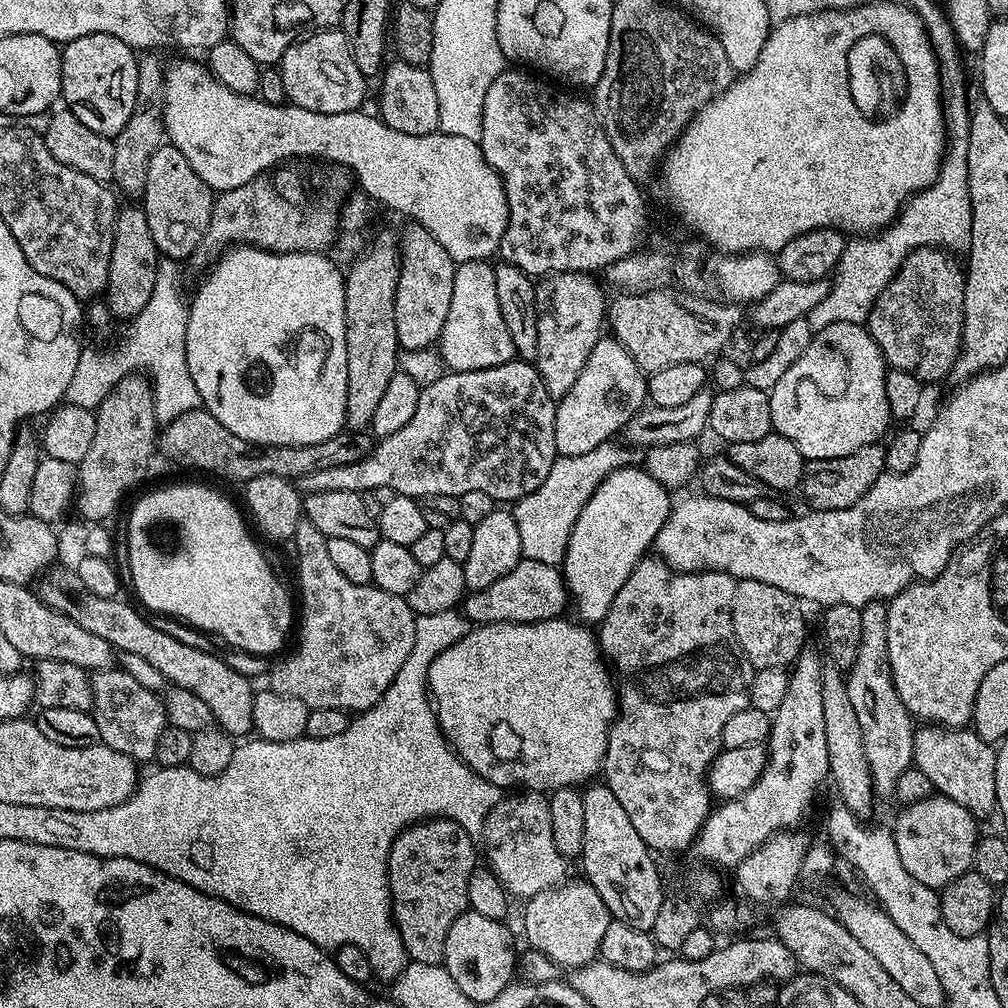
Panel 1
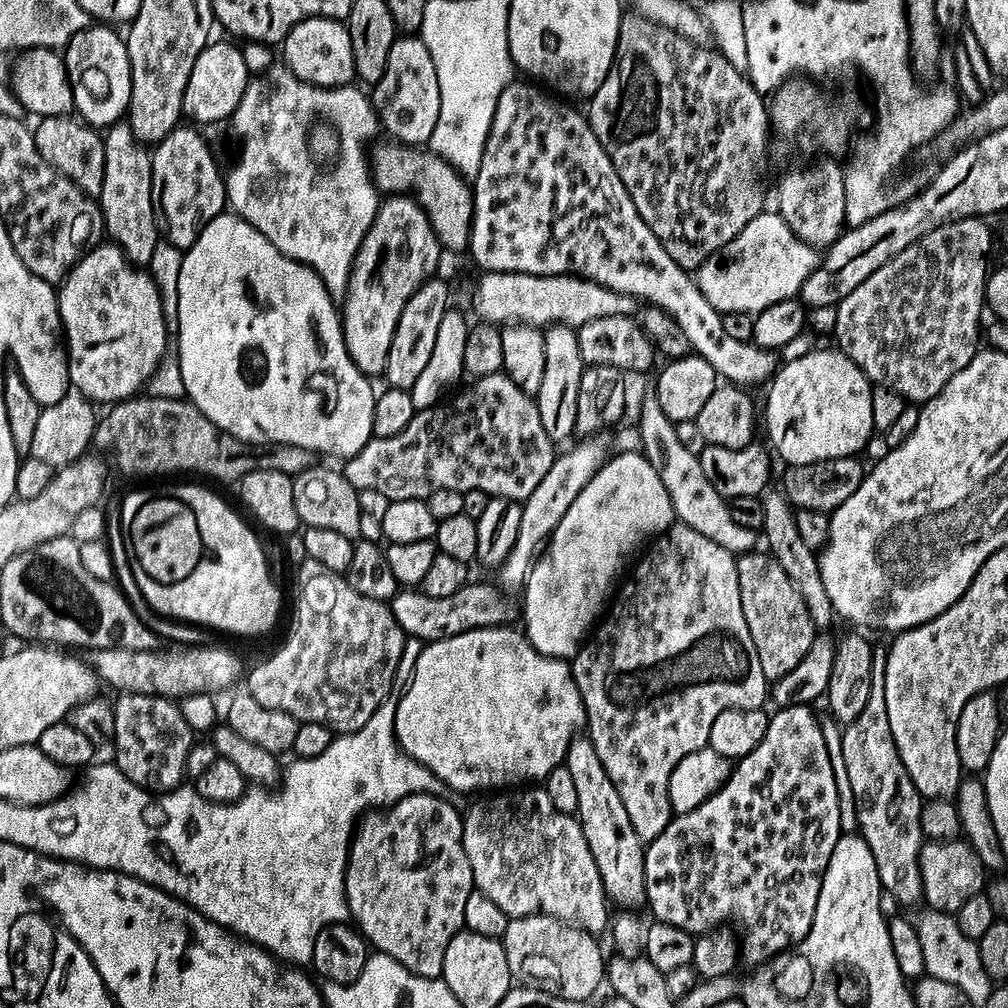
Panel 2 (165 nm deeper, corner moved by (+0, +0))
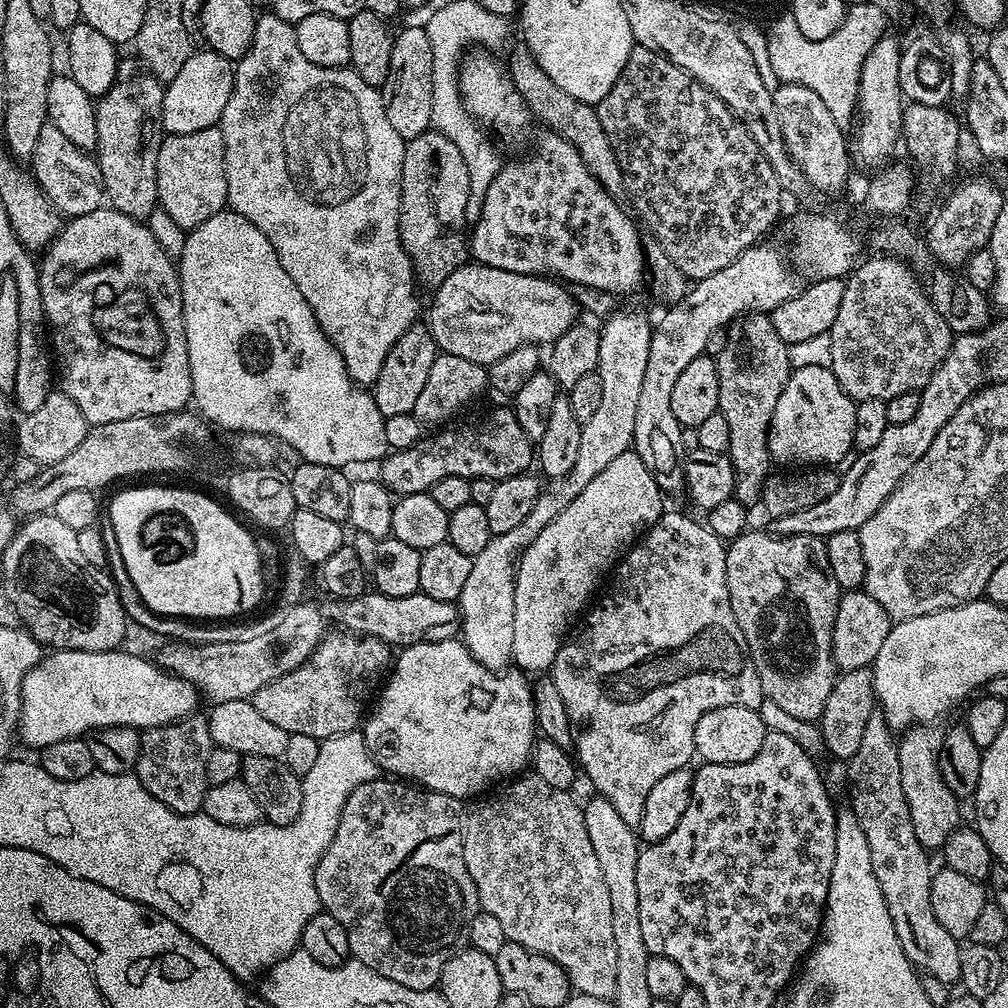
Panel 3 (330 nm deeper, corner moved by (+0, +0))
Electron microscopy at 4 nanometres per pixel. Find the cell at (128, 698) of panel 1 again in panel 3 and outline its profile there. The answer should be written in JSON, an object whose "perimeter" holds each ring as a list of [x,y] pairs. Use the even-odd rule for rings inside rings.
{"perimeter":[[[193,714],[185,716],[182,720],[175,720],[173,724],[158,726],[157,728],[145,728],[140,732],[140,753],[136,763],[134,774],[146,786],[162,806],[170,806],[180,816],[193,816],[195,812],[201,811],[204,806],[204,796],[210,787],[206,778],[206,757],[210,755],[213,748],[210,738],[210,726],[208,717],[204,714]]]}

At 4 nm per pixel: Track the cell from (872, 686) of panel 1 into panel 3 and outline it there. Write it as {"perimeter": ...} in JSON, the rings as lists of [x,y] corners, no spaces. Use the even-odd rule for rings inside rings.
{"perimeter":[[[877,710],[870,714],[866,722],[866,731],[862,733],[862,743],[858,746],[854,758],[846,762],[848,768],[848,784],[852,789],[848,796],[852,813],[862,826],[862,834],[866,834],[866,842],[870,842],[870,862],[874,878],[878,878],[878,886],[882,889],[882,898],[886,898],[886,910],[890,910],[890,922],[894,922],[894,934],[898,934],[898,942],[913,968],[925,976],[933,976],[947,986],[952,986],[960,979],[960,954],[962,944],[957,937],[944,929],[942,922],[934,915],[934,906],[930,906],[930,886],[932,885],[933,865],[928,865],[929,849],[918,842],[918,834],[914,834],[914,822],[910,818],[910,806],[906,806],[906,794],[902,794],[902,770],[898,770],[897,741],[892,740],[894,730],[886,722],[884,713]]]}

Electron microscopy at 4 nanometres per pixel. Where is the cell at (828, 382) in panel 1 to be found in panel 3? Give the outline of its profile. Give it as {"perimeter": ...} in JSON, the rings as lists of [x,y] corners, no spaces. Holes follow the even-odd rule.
{"perimeter":[[[822,366],[793,368],[782,390],[782,398],[778,398],[778,406],[774,406],[772,415],[772,431],[768,434],[768,449],[773,461],[780,466],[836,466],[836,463],[847,452],[853,451],[856,406],[857,401],[845,394],[831,368]]]}

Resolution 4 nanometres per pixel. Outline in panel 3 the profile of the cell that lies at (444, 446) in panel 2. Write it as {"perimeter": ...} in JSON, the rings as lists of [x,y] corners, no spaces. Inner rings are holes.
{"perimeter":[[[511,407],[496,408],[489,416],[481,418],[477,424],[464,424],[461,428],[452,428],[456,426],[444,426],[433,436],[428,434],[421,435],[420,440],[414,446],[409,448],[398,448],[389,451],[383,460],[379,461],[378,479],[380,483],[386,485],[388,491],[397,497],[418,494],[419,492],[429,491],[438,478],[450,478],[451,476],[461,476],[467,480],[477,480],[486,478],[487,480],[505,480],[511,476],[517,476],[531,469],[534,464],[534,444],[533,441],[526,438],[522,426],[518,426],[518,418]]]}

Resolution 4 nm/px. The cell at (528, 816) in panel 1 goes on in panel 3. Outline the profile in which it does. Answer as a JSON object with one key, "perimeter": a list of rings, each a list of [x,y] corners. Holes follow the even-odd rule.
{"perimeter":[[[521,774],[481,795],[463,815],[466,870],[474,878],[481,909],[498,918],[509,942],[558,962],[576,992],[607,1000],[615,997],[618,978],[610,894],[586,834],[584,809],[572,795],[554,790],[534,774]]]}

